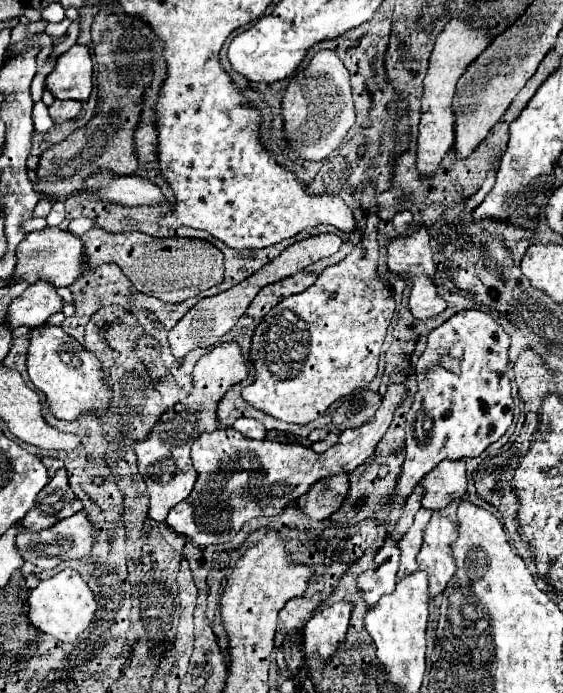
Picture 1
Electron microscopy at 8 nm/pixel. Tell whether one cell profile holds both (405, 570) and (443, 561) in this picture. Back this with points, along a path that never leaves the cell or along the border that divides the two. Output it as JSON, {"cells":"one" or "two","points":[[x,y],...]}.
{"cells":"two","points":[[419,571],[417,555],[423,544],[423,533],[431,520],[431,511]]}

